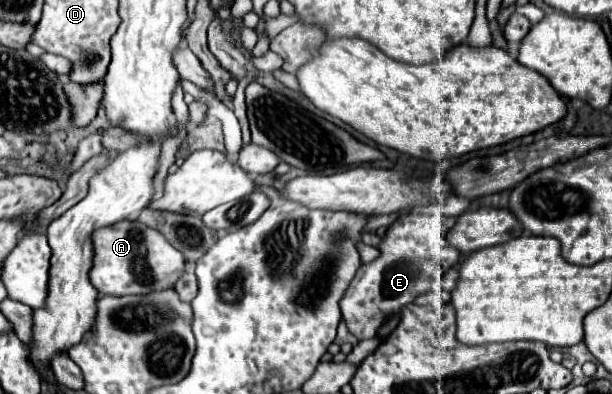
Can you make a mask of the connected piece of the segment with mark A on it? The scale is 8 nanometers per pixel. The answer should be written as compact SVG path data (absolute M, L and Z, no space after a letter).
M120 221L108 227L96 229L92 233L92 249L94 249L94 259L90 269L90 281L102 295L146 295L152 291L170 289L184 273L182 253L178 253L178 249L174 249L162 237L162 233L158 233L156 229L144 227L144 223L140 221Z

